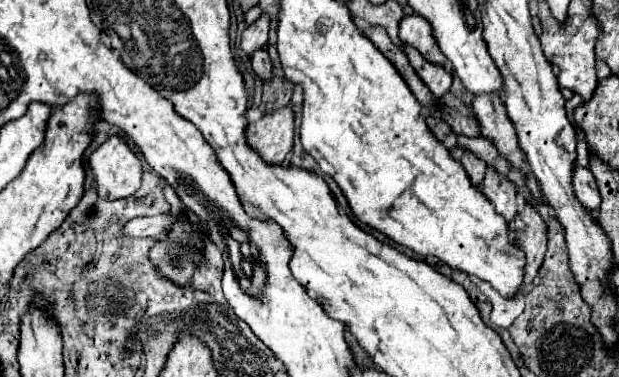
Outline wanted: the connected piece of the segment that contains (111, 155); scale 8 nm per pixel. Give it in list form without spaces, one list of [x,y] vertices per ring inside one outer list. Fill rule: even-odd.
[[[110,135],[90,157],[98,195],[106,201],[124,199],[140,189],[142,163],[118,135]]]

